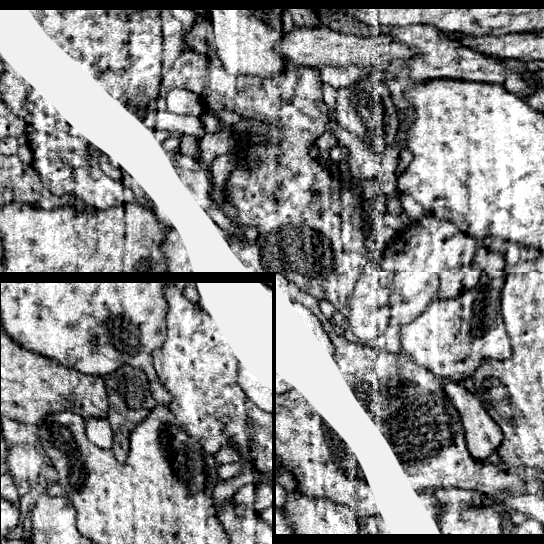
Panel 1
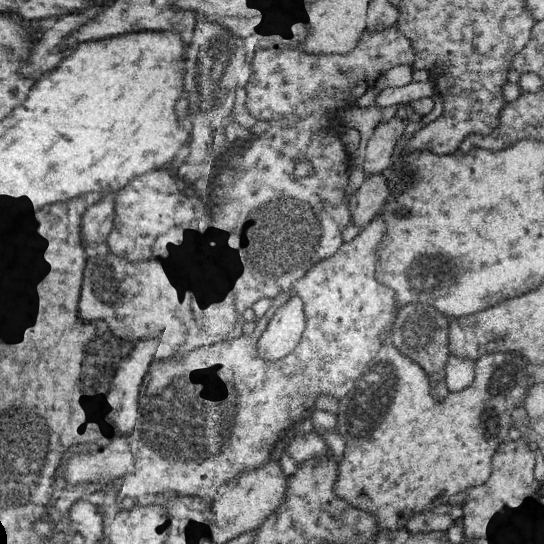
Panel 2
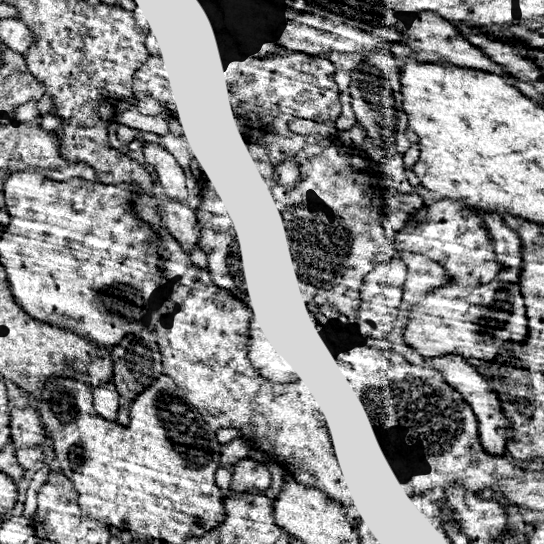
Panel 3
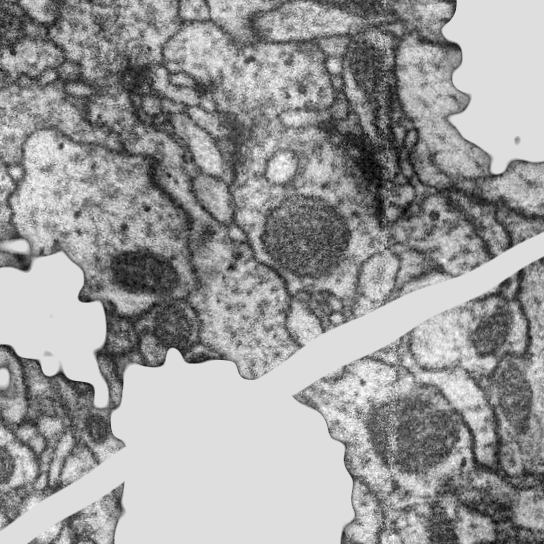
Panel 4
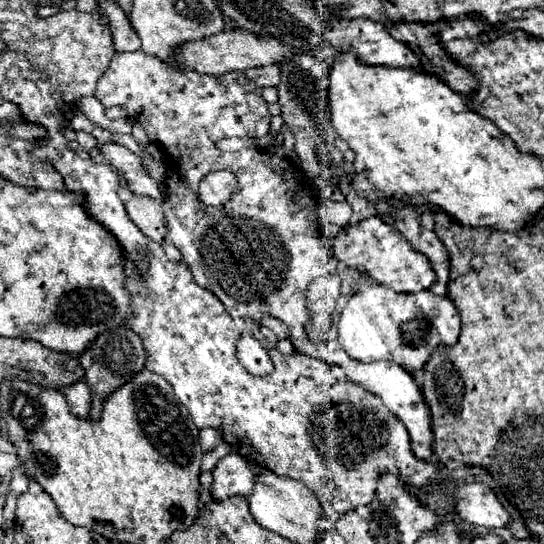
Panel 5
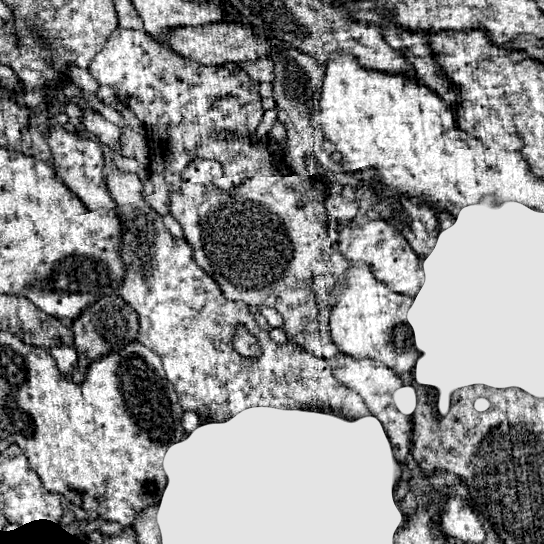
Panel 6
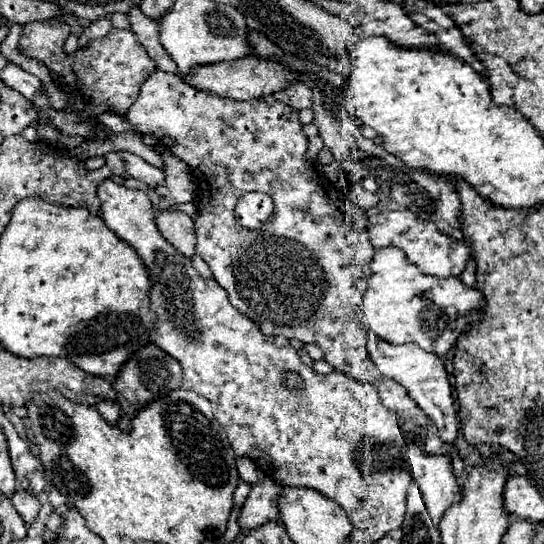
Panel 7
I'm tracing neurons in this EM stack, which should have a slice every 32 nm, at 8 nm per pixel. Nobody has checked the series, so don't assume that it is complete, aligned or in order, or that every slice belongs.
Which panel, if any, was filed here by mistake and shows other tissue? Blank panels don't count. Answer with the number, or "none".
none

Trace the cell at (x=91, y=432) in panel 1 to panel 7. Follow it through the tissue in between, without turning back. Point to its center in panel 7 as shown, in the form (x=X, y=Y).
(x=111, y=411)

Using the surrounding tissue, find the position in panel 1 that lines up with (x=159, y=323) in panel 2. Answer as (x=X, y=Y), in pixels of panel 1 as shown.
(x=429, y=357)

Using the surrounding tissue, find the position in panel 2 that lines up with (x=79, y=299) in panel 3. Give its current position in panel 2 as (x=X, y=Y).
(x=486, y=270)

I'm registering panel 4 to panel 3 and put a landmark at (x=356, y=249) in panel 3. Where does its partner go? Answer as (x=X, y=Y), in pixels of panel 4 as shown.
(x=352, y=241)

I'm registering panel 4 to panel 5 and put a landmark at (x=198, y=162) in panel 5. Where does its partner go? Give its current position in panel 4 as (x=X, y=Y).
(x=263, y=138)

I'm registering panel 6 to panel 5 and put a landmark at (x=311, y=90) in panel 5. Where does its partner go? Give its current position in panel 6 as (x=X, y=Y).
(x=307, y=90)

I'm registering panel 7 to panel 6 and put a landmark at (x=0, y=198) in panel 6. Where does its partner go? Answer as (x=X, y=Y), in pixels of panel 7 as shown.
(x=55, y=256)

